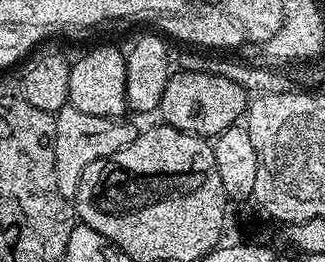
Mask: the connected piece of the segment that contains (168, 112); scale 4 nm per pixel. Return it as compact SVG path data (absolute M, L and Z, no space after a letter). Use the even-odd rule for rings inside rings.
M179 69L171 73L168 88L160 107L161 121L180 132L195 134L198 138L213 140L235 125L248 109L248 93L240 84L224 76L192 72Z

